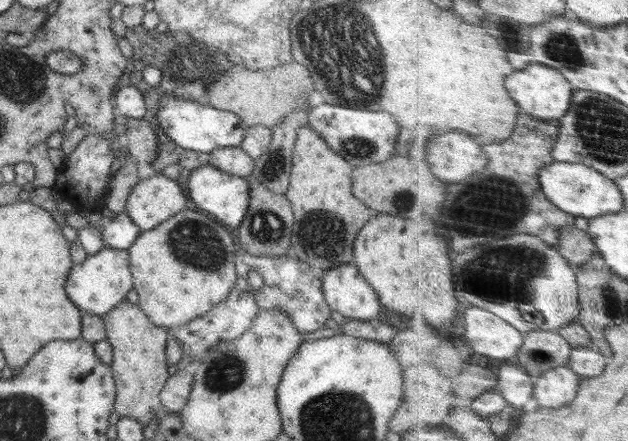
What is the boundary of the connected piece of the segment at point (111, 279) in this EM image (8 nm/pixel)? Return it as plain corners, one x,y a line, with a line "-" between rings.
104,247
94,255
88,254
82,263
74,264
65,283
68,299
83,313
103,316
118,303
127,299
133,287
127,249

